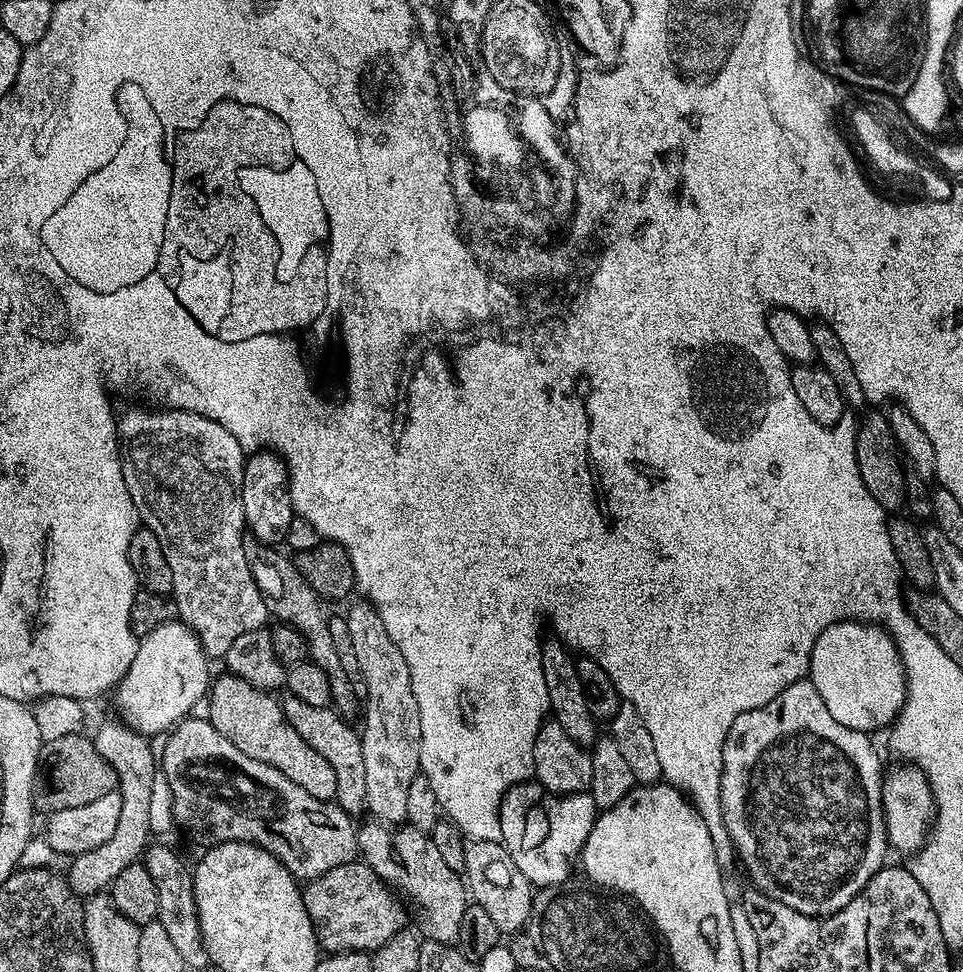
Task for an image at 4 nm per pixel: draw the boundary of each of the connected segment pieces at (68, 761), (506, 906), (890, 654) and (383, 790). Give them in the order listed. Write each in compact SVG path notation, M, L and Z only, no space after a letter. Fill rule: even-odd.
M84 734L45 743L41 747L40 759L43 761L43 778L37 785L34 804L44 814L70 810L74 806L86 806L86 802L98 802L98 798L106 798L106 794L117 791L114 766L110 766L110 762L98 754L95 739L88 737L87 740Z
M465 839L466 862L463 875L466 877L466 887L471 899L494 921L501 934L516 934L528 923L532 913L534 886L518 870L514 858L505 850L500 840L469 840Z
M858 620L831 624L818 634L810 679L833 718L842 722L842 726L850 726L850 730L869 734L895 724L908 693L904 663L892 637L880 625L862 624Z
M361 602L352 604L346 611L348 629L350 630L350 646L354 650L354 658L358 662L359 679L364 680L364 688L368 691L368 701L363 701L364 728L360 732L362 742L362 758L366 758L366 802L367 811L382 824L400 826L407 821L406 806L410 791L410 782L421 775L420 743L422 742L422 722L418 718L418 698L414 698L414 686L410 682L410 666L408 660L402 658L402 650L394 646L394 638L386 634L386 626L382 626L382 618L378 618L373 604Z

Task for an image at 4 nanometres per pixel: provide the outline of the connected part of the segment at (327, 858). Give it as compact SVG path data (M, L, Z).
M185 718L167 733L164 744L164 756L159 757L158 768L162 780L168 783L168 792L172 795L172 816L188 832L193 832L200 840L208 840L209 845L226 842L246 842L264 848L297 881L307 882L334 870L334 866L351 864L357 859L360 843L356 840L358 831L353 817L343 812L333 801L319 800L306 794L302 786L294 786L286 774L242 754L234 742L222 738L209 720Z

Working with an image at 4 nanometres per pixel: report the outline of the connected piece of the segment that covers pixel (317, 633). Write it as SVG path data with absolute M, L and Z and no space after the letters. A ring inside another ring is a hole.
M251 538L245 539L244 549L254 582L268 607L269 617L275 618L281 624L294 626L294 630L298 630L306 638L309 661L326 670L326 678L330 678L332 704L336 711L341 714L349 714L348 712L354 711L355 708L357 711L358 700L356 704L356 696L352 693L353 681L342 666L342 658L334 646L334 638L330 638L329 613L324 613L325 605L306 582L303 573L296 568L295 559L291 555L283 556L279 547L259 544Z

